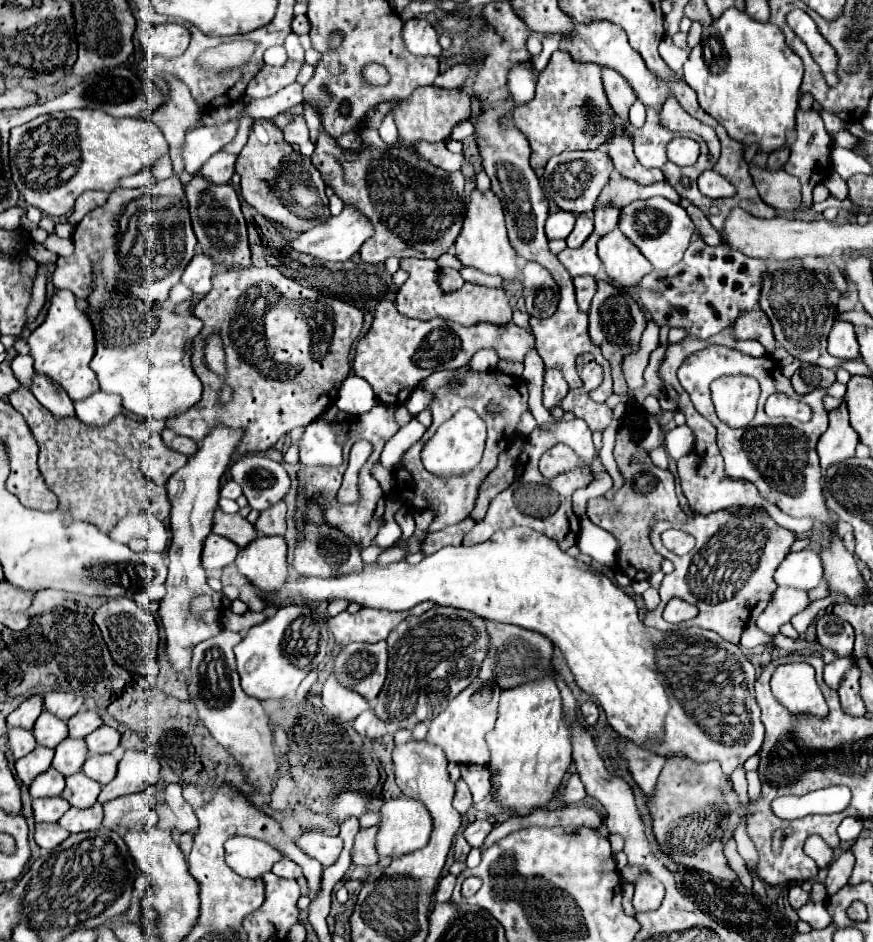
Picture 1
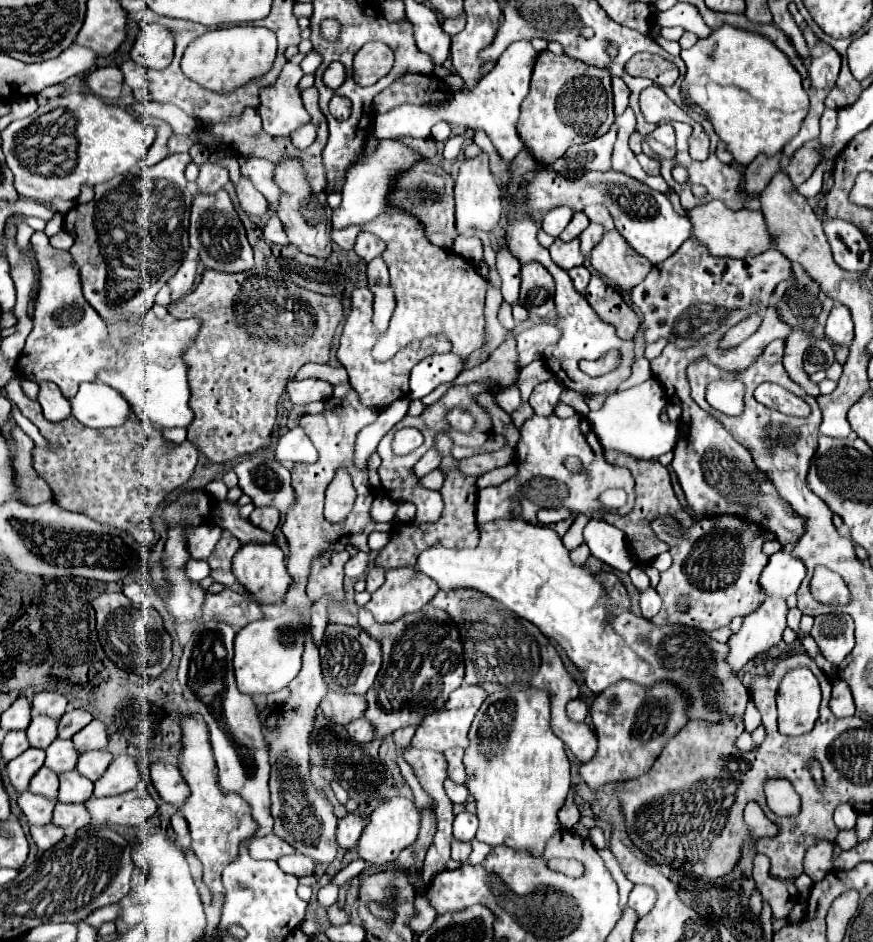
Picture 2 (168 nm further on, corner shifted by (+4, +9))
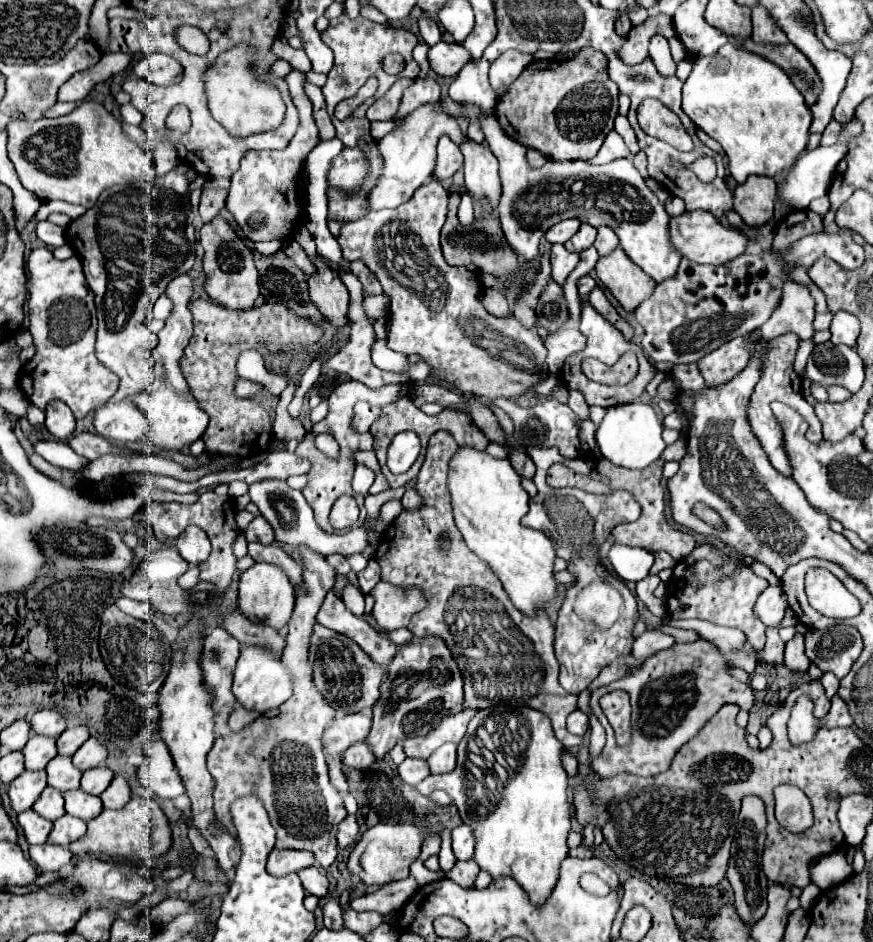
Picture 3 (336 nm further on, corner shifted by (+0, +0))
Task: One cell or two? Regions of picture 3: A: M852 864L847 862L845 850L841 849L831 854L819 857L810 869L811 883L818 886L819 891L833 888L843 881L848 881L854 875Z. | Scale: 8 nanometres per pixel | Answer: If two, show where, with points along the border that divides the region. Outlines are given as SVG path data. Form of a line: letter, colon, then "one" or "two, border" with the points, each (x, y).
A: one

